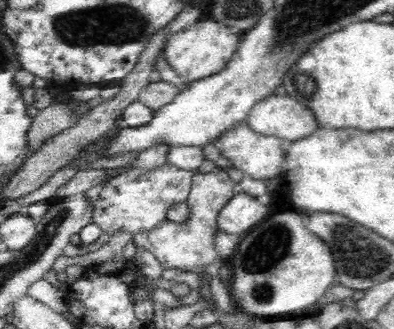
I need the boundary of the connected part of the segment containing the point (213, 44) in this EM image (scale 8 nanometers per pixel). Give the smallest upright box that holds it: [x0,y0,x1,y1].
[164,16,239,83]

